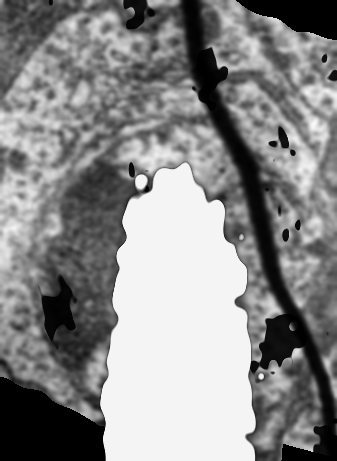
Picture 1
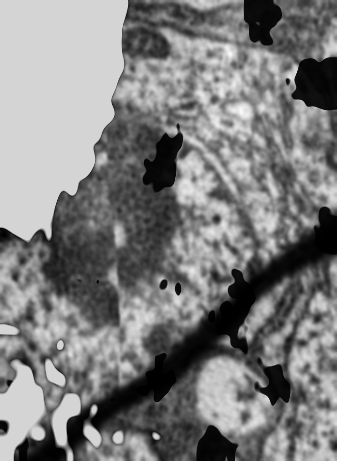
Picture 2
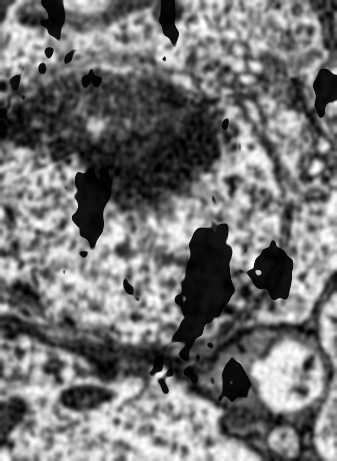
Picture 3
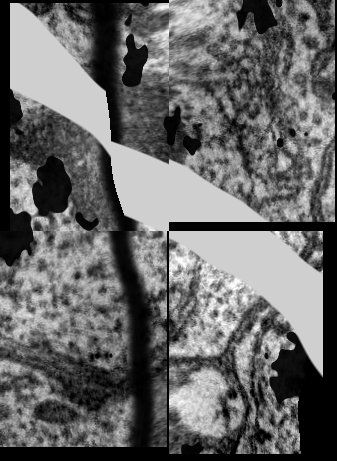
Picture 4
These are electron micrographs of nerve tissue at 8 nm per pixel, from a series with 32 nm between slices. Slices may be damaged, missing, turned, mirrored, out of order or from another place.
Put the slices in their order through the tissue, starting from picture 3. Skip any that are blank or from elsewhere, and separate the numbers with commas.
3, 4, 1, 2

